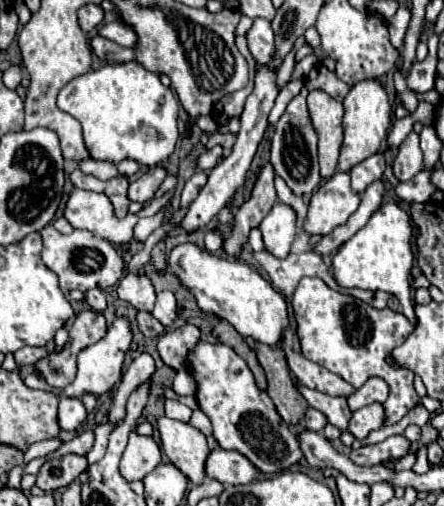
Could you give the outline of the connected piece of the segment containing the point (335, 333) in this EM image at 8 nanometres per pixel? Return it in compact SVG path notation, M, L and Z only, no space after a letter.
M303 277L299 281L291 299L291 307L297 319L301 351L307 359L319 363L331 373L341 375L355 389L373 375L389 383L393 389L393 401L387 401L385 425L397 423L419 403L419 395L413 389L413 373L407 369L395 369L385 361L391 349L401 345L413 331L413 323L403 313L395 313L391 309L373 309L359 299L329 289L319 277Z

